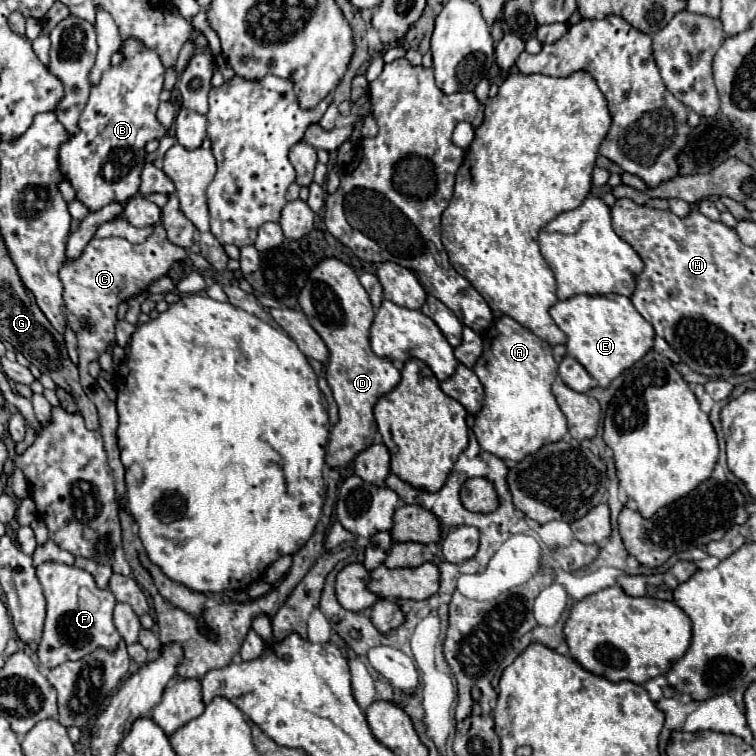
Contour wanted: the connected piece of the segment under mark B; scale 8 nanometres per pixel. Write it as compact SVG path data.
M128 37L122 41L120 47L122 53L122 63L116 67L110 67L98 85L92 87L90 99L82 111L82 117L78 121L80 133L70 135L70 141L66 141L60 147L60 167L64 175L70 179L72 187L78 191L78 201L82 201L90 211L98 211L104 205L118 201L124 203L130 197L138 195L138 181L146 157L146 143L152 139L164 137L168 131L166 127L158 121L156 109L160 103L160 93L164 85L164 65L154 49L146 49L138 39Z

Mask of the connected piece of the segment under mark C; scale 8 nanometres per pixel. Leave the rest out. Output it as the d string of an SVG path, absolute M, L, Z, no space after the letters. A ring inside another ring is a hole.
M162 225L154 227L154 233L144 243L130 243L122 237L108 237L98 239L92 237L92 241L86 245L82 255L74 261L66 259L66 263L60 269L60 281L64 283L64 315L68 327L78 337L78 355L80 355L80 381L86 391L86 395L94 401L100 415L100 433L104 437L104 449L108 453L108 465L112 467L114 479L116 479L116 499L120 509L126 509L126 485L124 485L124 467L120 463L120 451L116 445L116 405L106 397L106 393L100 389L94 377L88 373L88 365L92 361L98 361L98 357L108 349L108 345L114 341L114 325L116 325L116 313L118 305L134 295L144 293L150 283L156 279L168 275L174 263L186 259L186 251L182 247L176 247L168 241L166 231Z

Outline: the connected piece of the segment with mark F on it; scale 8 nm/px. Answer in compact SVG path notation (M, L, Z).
M46 563L36 567L36 575L42 583L46 597L46 621L42 627L42 639L36 649L38 669L50 671L62 661L78 661L92 653L94 649L114 651L120 643L120 635L112 621L112 611L116 605L110 589L98 589L94 577L78 567L68 567L62 563Z

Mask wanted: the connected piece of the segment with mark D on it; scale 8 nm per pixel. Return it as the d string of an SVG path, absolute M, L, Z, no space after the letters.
M338 259L320 261L312 269L298 303L330 351L326 379L334 391L340 419L330 433L326 463L338 471L350 465L356 453L374 445L376 421L372 409L382 395L398 385L400 371L390 359L380 359L370 349L370 325L374 321L374 309L366 289L360 285L356 273L346 263Z

